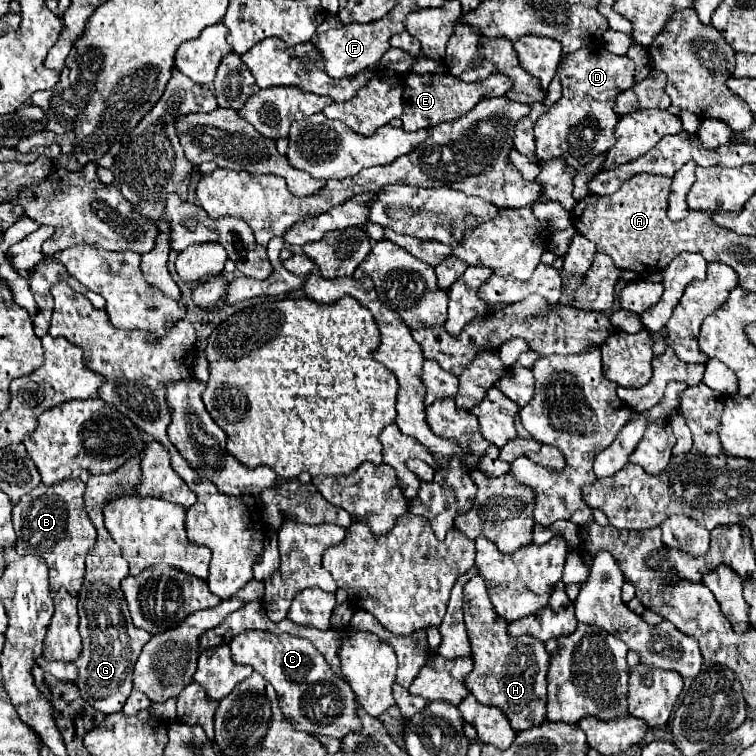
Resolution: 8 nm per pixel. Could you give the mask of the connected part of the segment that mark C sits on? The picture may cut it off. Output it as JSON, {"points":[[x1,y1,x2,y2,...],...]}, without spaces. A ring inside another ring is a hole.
{"points":[[243,631,233,637,229,647,235,663,251,665,253,671,263,675,263,679,275,687,279,707,297,731,317,737,329,735,335,739,343,739,349,733,361,733,357,701,349,683,331,671,325,657,311,641,287,633,273,635,269,631]]}

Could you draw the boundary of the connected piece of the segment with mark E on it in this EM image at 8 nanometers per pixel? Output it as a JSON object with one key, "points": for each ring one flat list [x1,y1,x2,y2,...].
{"points":[[435,73,435,75,407,75,405,77,405,89,403,89,403,129,405,131,417,131,417,129,429,129,443,121,453,121,469,113,481,99,487,97,499,97,505,95,511,89,511,79,507,75,489,75,483,81,477,83,463,83,461,79,447,75,447,73]]}

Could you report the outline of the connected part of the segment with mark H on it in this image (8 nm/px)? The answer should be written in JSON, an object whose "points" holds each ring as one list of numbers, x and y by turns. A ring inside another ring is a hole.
{"points":[[481,577,467,581,463,589,463,613,469,641,473,647,473,671,465,677,465,687,483,705,499,707,509,719,513,731,525,731,541,725,547,719,547,667,549,655,539,639,529,635,511,637,505,633,507,621,501,619,487,597,487,587]]}

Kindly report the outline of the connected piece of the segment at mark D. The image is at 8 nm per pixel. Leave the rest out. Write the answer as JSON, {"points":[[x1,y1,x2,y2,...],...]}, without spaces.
{"points":[[601,45,583,47,563,57,557,75,563,85,563,95,535,123,535,155,539,161,563,159,569,167,579,169,613,147,619,119,613,111,613,103,621,91,635,85,635,63,629,57,609,53]]}

